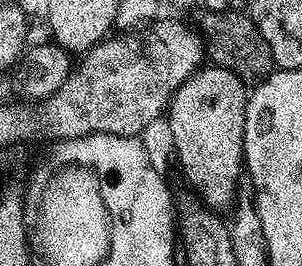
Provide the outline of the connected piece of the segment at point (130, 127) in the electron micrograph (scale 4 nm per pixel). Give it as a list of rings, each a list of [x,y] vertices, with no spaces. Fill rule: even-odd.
[[[159,18],[156,19],[154,22],[150,23],[147,25],[147,27],[143,28],[142,30],[138,30],[138,31],[132,31],[130,34],[115,34],[112,35],[110,38],[106,39],[106,40],[102,40],[102,42],[100,42],[99,44],[95,45],[94,48],[89,49],[89,51],[87,51],[85,53],[85,55],[82,57],[83,60],[80,62],[78,61],[78,64],[74,67],[74,70],[69,74],[69,76],[67,78],[65,78],[65,82],[63,82],[61,84],[61,88],[59,90],[57,90],[54,94],[52,94],[52,96],[48,96],[46,99],[44,99],[42,101],[41,106],[43,106],[43,109],[40,110],[39,114],[41,117],[47,119],[47,128],[48,130],[55,136],[58,141],[65,141],[65,140],[72,140],[73,138],[81,138],[82,136],[88,136],[89,134],[93,134],[94,132],[104,132],[105,134],[113,134],[114,136],[139,136],[140,134],[143,134],[143,131],[146,130],[147,127],[150,126],[151,123],[154,122],[155,119],[160,117],[162,117],[164,115],[164,113],[166,113],[167,111],[167,105],[171,103],[171,98],[172,96],[174,96],[176,90],[178,90],[178,88],[180,88],[187,79],[190,78],[190,76],[192,76],[193,73],[198,72],[201,65],[204,63],[205,60],[205,49],[203,47],[203,42],[202,39],[198,33],[198,31],[196,31],[196,29],[194,27],[191,28],[186,28],[185,25],[183,24],[178,24],[177,21],[175,20],[163,20],[163,18]]]

